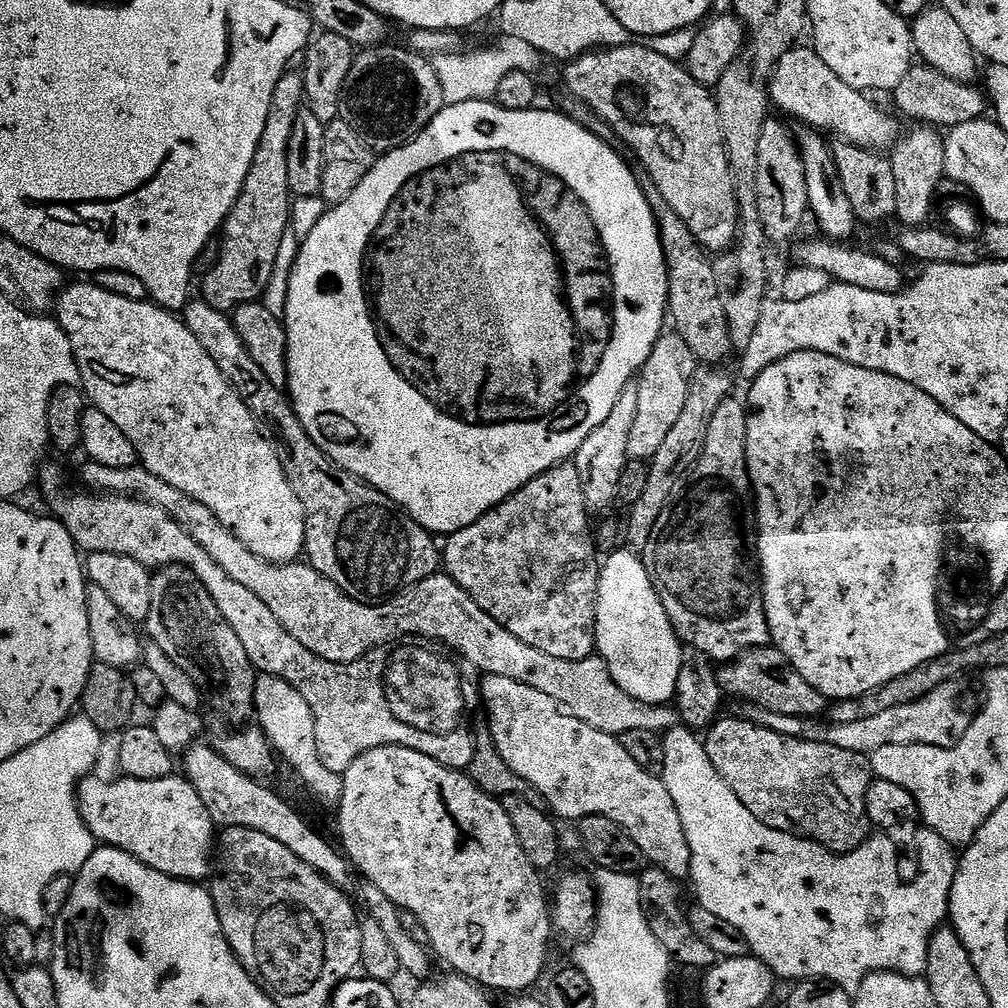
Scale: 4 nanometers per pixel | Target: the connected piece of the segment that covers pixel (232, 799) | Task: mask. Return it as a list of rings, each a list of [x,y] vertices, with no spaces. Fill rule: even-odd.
[[[208,742],[193,744],[183,753],[182,760],[183,775],[201,795],[216,826],[221,829],[249,828],[262,834],[270,834],[270,838],[282,842],[282,846],[286,846],[288,850],[294,850],[294,854],[298,854],[302,862],[318,870],[331,884],[338,885],[346,893],[353,891],[357,877],[348,857],[335,843],[332,845],[294,805],[287,804],[274,789],[267,788],[264,785],[267,783],[261,782],[255,776],[247,776],[242,770],[238,770],[238,766],[232,766]]]

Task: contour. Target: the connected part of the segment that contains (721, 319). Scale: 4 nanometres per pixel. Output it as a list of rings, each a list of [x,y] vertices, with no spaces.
[[[655,205],[656,223],[660,226],[660,240],[668,262],[668,312],[675,331],[690,342],[697,361],[704,366],[720,366],[725,362],[734,345],[730,338],[730,326],[726,318],[726,306],[722,302],[720,283],[716,277],[715,263],[709,253],[696,241],[694,234],[670,205]]]

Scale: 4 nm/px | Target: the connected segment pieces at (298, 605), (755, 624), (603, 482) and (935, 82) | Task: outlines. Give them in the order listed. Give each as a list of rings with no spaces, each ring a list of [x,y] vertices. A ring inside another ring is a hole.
[[[91,462],[85,463],[85,465],[80,472],[81,478],[84,479],[85,486],[83,485],[83,487],[85,489],[95,490],[100,494],[131,496],[165,508],[199,542],[206,550],[206,554],[210,554],[210,558],[214,558],[226,570],[226,574],[230,574],[230,578],[234,578],[236,582],[242,582],[242,586],[254,590],[254,594],[258,594],[258,598],[262,598],[262,602],[266,602],[266,606],[270,606],[270,610],[278,618],[278,622],[282,622],[282,626],[286,626],[286,630],[290,634],[294,634],[294,638],[298,638],[298,642],[302,642],[302,646],[306,646],[308,650],[314,650],[314,654],[318,654],[330,662],[349,664],[355,660],[365,659],[381,646],[387,645],[393,638],[425,636],[428,640],[441,640],[446,647],[453,648],[457,652],[457,654],[455,653],[457,657],[465,656],[474,667],[481,668],[481,673],[489,676],[502,674],[506,678],[514,678],[526,686],[534,686],[538,690],[542,690],[542,694],[550,694],[550,698],[558,701],[572,715],[582,722],[594,726],[594,730],[602,730],[611,736],[623,738],[630,730],[650,730],[667,734],[669,730],[677,727],[678,712],[675,707],[647,704],[626,694],[626,690],[622,690],[622,686],[618,686],[618,682],[614,682],[608,669],[608,663],[601,660],[599,655],[593,654],[584,660],[550,658],[550,654],[542,654],[542,650],[534,650],[534,646],[526,646],[526,642],[514,638],[514,634],[510,634],[510,630],[506,630],[506,626],[502,626],[494,618],[490,618],[490,614],[486,614],[486,610],[482,610],[482,606],[478,606],[478,602],[473,596],[466,590],[462,590],[462,586],[458,586],[458,582],[454,582],[452,577],[447,574],[437,574],[426,578],[383,602],[355,600],[353,596],[347,596],[339,586],[330,582],[319,570],[307,562],[271,564],[269,560],[263,560],[261,556],[249,550],[229,528],[222,526],[222,522],[218,522],[216,515],[210,510],[206,510],[206,506],[202,506],[202,502],[182,494],[182,490],[178,490],[166,482],[162,482],[162,478],[158,478],[147,468],[137,466],[114,470],[110,466]]]
[[[730,398],[718,406],[714,419],[710,421],[710,430],[706,434],[706,446],[700,455],[700,461],[690,473],[690,479],[683,485],[682,491],[669,503],[664,513],[656,523],[656,534],[650,545],[652,560],[650,559],[650,571],[656,590],[660,594],[660,600],[664,604],[666,614],[670,618],[677,636],[689,648],[696,648],[702,654],[706,654],[714,662],[731,662],[738,659],[743,652],[751,648],[769,647],[772,635],[766,616],[764,605],[764,581],[760,575],[760,554],[758,551],[758,525],[756,523],[756,509],[754,507],[754,493],[752,480],[748,477],[748,455],[746,454],[746,430],[748,429],[748,410],[743,399]]]
[[[629,386],[618,398],[614,410],[610,410],[610,418],[602,422],[582,442],[582,446],[576,451],[574,460],[577,465],[583,466],[584,493],[586,494],[586,506],[589,513],[604,512],[607,508],[617,507],[618,504],[618,482],[622,478],[622,470],[626,470],[630,459],[628,454],[628,443],[630,432],[634,426],[634,418],[638,415],[638,394],[635,387]],[[588,464],[588,465],[584,465]]]
[[[920,62],[908,71],[906,78],[902,78],[900,85],[894,89],[894,97],[896,96],[896,104],[900,107],[901,117],[909,116],[916,120],[912,122],[935,126],[940,130],[951,130],[962,126],[962,122],[974,122],[985,115],[984,107],[989,107],[990,100],[976,87],[975,83],[963,84],[954,78],[946,78],[946,74]]]

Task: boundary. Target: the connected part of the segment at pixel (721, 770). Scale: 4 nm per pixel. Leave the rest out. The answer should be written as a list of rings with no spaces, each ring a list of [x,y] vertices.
[[[739,715],[736,716],[730,717],[729,720],[724,720],[725,718],[717,719],[716,723],[707,729],[704,749],[714,766],[714,770],[718,770],[718,774],[724,779],[726,786],[730,786],[730,790],[734,790],[734,794],[738,794],[738,802],[742,802],[742,806],[746,806],[746,810],[750,810],[750,814],[754,814],[754,818],[758,818],[763,824],[770,826],[774,830],[794,832],[797,836],[804,836],[808,840],[818,842],[824,845],[825,848],[829,848],[831,852],[839,852],[841,854],[852,852],[858,846],[862,846],[868,841],[874,825],[870,822],[866,812],[866,790],[870,790],[874,773],[872,761],[865,753],[844,750],[842,746],[830,746],[827,742],[810,742],[809,740],[790,738],[786,734],[778,734],[766,726],[750,722]]]

